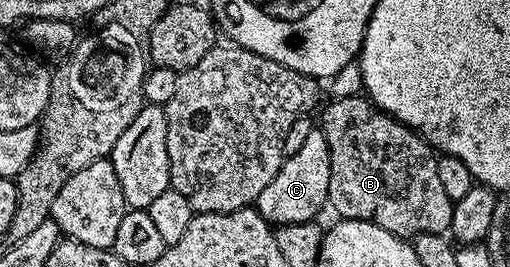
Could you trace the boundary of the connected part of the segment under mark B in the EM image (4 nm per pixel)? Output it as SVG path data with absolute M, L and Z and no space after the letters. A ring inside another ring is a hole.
M356 96L351 98L331 98L328 106L323 110L323 123L321 129L325 140L329 144L329 160L331 161L331 171L329 172L329 192L327 200L330 209L335 209L339 213L340 219L346 220L352 218L358 222L368 222L369 224L377 224L377 228L385 228L385 232L395 234L404 240L414 239L416 234L442 234L446 235L451 229L451 221L453 220L453 208L455 203L449 200L449 196L445 193L445 188L441 184L441 179L437 173L437 154L429 143L419 135L416 130L410 130L405 124L401 124L391 114L379 109L370 98L366 96Z

